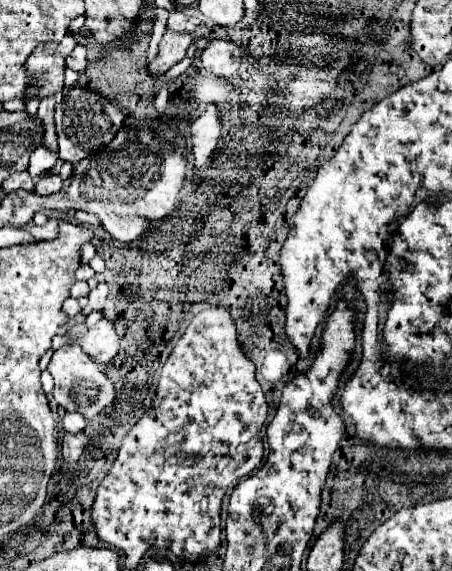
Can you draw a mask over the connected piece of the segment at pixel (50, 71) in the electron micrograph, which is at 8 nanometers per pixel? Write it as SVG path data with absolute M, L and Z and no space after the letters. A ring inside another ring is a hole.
M66 34L62 44L44 44L38 46L38 50L32 52L30 56L30 64L26 64L26 68L30 68L30 72L34 72L34 80L30 80L30 88L26 90L28 98L46 98L50 94L60 94L64 90L64 68L66 68L66 58L68 54L78 46L78 40L74 34Z

